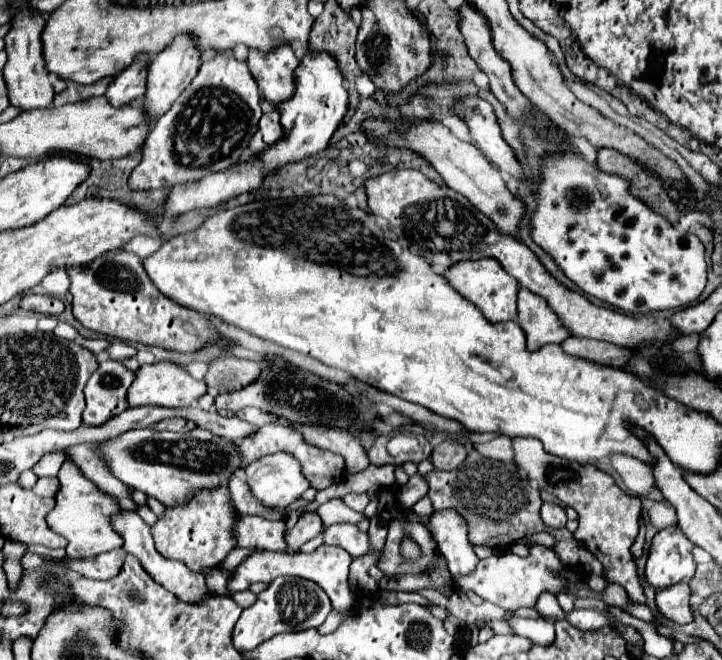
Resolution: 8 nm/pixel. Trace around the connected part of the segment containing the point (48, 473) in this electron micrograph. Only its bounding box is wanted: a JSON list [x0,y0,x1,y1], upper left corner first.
[32,451,62,477]

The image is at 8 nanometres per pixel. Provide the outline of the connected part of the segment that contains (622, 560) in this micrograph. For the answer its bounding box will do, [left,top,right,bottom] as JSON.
[512,439,646,603]

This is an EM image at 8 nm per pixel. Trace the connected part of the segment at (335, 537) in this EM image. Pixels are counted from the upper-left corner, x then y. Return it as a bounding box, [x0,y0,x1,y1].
[324,523,376,559]

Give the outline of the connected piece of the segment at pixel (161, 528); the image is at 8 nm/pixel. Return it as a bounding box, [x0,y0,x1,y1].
[150,483,236,574]

